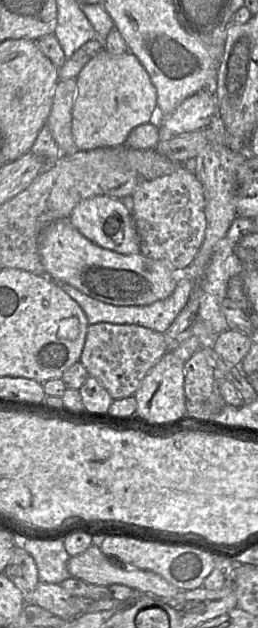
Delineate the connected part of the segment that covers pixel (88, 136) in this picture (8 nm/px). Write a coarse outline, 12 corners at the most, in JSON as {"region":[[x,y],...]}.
{"region":[[101,50],[76,77],[77,150],[124,145],[157,114],[131,52]]}

